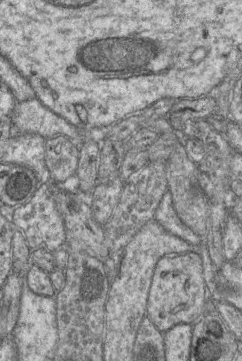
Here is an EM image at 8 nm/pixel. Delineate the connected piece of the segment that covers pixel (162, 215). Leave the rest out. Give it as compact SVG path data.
M169 190L164 193L155 211L154 220L170 234L181 238L194 247L200 246L202 238L180 220L174 209L172 195Z

